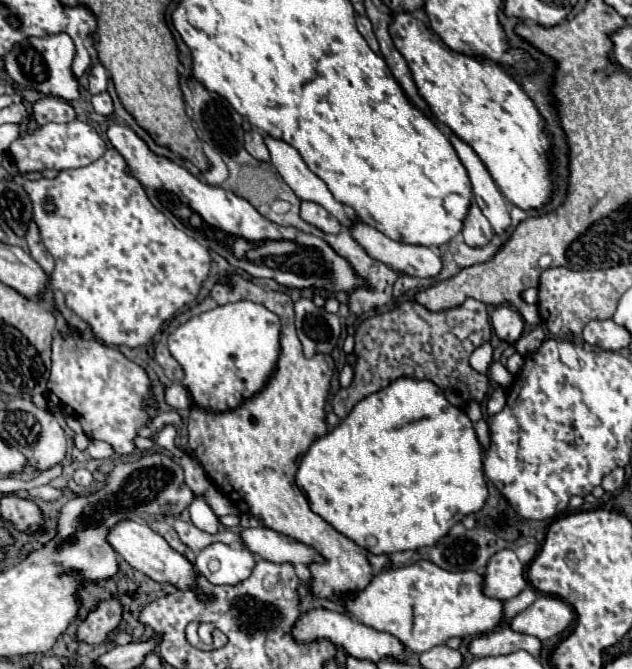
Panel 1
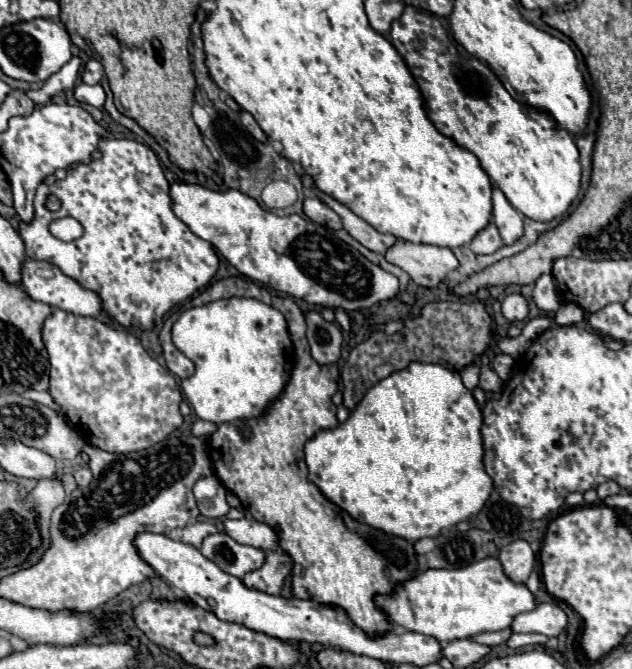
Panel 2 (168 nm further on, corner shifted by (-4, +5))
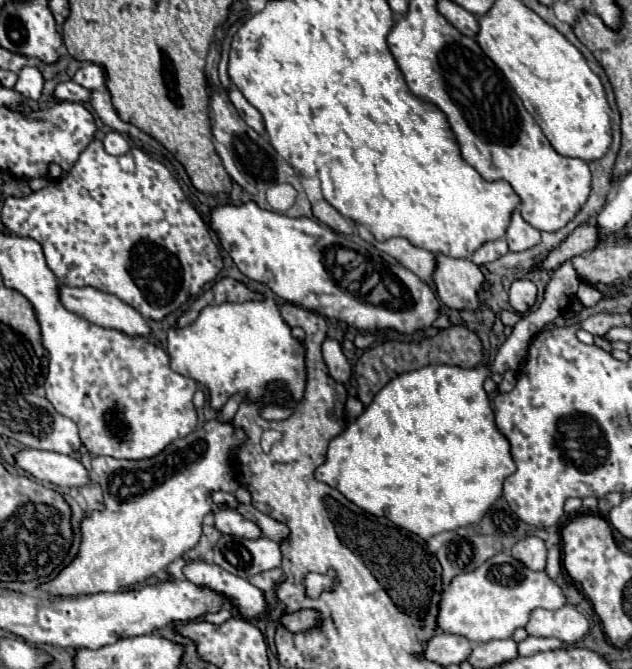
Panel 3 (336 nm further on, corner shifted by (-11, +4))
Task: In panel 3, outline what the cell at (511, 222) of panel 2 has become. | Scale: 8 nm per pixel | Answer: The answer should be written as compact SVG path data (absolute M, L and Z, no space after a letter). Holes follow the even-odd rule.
M515 210L511 216L511 224L505 232L505 240L509 242L509 248L513 252L523 252L527 248L533 248L535 244L539 244L541 234L537 228L533 228L531 224L527 224L523 220L523 216Z

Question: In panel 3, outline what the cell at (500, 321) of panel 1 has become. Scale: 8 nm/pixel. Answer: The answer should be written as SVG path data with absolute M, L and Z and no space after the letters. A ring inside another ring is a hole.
M513 280L509 290L509 304L517 314L525 314L537 300L537 286L531 280Z

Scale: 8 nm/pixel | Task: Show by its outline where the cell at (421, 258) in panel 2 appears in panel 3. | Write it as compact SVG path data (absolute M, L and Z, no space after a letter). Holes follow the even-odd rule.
M435 254L433 284L437 298L455 310L475 310L479 306L477 292L483 286L481 268L467 258L449 258Z

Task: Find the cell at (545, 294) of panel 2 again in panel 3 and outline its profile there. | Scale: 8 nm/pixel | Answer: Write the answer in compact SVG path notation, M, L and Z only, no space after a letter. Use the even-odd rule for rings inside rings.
M569 262L561 264L547 282L539 308L531 314L525 314L513 326L513 334L499 348L495 362L488 366L471 370L447 364L423 366L413 372L401 374L385 384L375 394L367 410L329 442L327 458L315 470L315 478L329 484L331 488L337 488L349 502L353 502L361 510L373 516L387 516L397 526L415 532L421 538L431 538L445 530L457 530L461 526L477 524L491 509L493 502L501 496L503 478L507 478L515 470L507 438L495 428L495 418L489 406L487 392L483 390L483 380L493 373L503 374L505 370L517 372L527 358L529 342L549 322L559 318L563 310L571 306L579 284L581 282L573 266Z

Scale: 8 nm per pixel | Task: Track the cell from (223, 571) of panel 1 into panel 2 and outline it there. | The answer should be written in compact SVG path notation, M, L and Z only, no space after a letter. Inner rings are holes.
M226 533L208 535L202 543L202 555L208 557L212 563L216 563L224 573L230 573L234 577L244 577L248 571L254 571L256 567L264 565L266 553L264 549L240 545Z

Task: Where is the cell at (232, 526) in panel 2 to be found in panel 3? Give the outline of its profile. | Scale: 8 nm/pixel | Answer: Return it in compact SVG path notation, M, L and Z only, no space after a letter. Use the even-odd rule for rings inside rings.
M219 510L215 514L215 528L219 528L221 534L231 534L247 540L257 540L263 536L261 528L255 522L243 518L235 510Z

